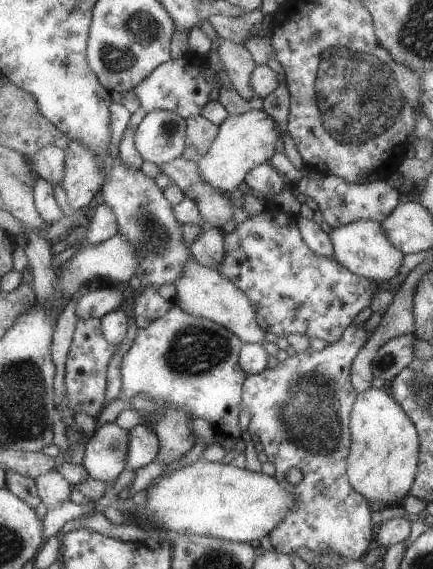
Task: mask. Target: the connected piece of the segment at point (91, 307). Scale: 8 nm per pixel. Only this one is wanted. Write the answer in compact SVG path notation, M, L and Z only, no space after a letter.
M115 286L101 287L82 295L77 303L76 315L81 319L102 318L106 313L118 310L123 303L123 293Z

